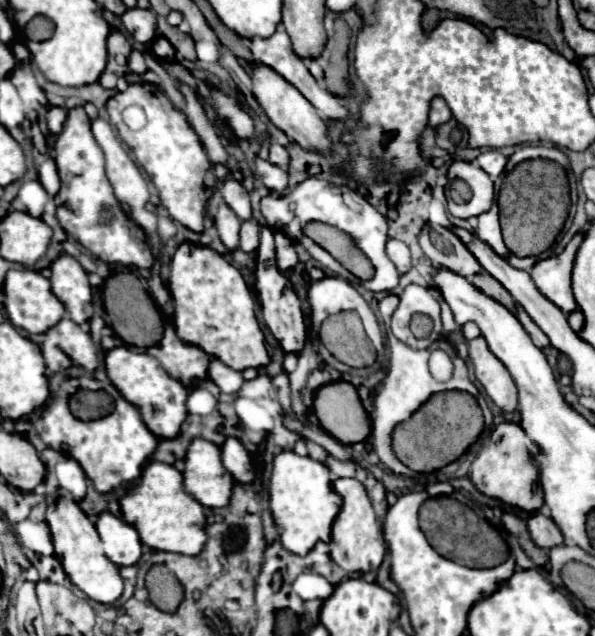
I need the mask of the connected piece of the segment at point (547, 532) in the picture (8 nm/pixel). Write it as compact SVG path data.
M532 514L528 518L528 532L532 536L532 540L540 546L540 548L554 548L554 546L562 546L564 544L564 536L558 530L558 526L552 522L552 518L546 518L542 514Z

